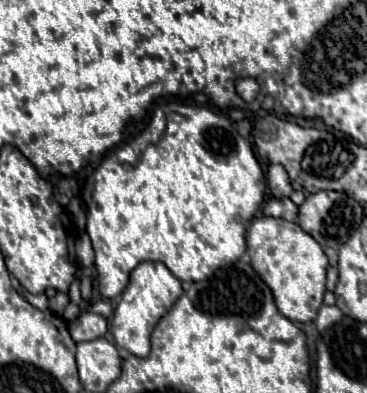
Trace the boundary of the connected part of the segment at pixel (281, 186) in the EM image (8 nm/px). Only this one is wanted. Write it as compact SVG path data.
M271 164L269 166L267 182L269 182L269 190L271 190L273 198L287 198L293 192L289 176L287 176L287 172L285 172L285 168L281 164Z

